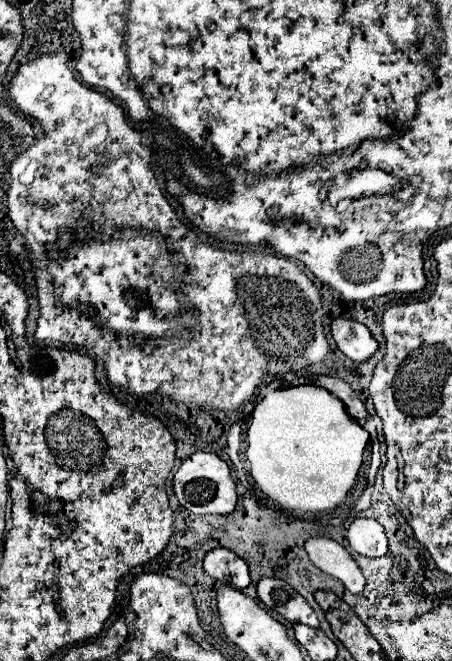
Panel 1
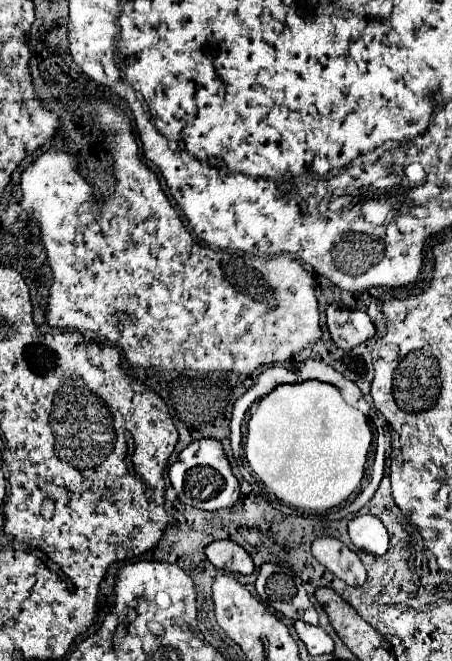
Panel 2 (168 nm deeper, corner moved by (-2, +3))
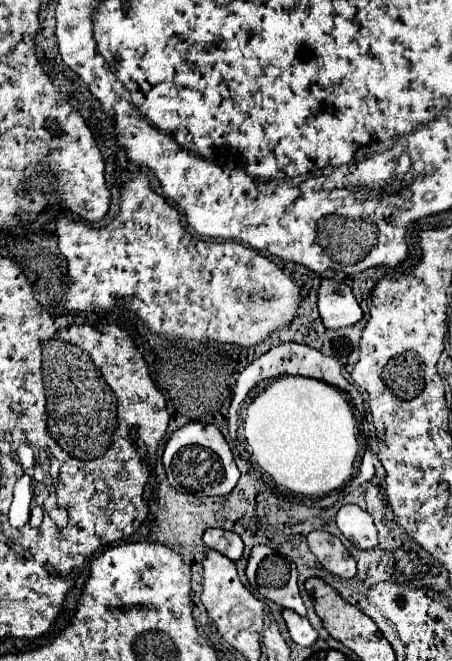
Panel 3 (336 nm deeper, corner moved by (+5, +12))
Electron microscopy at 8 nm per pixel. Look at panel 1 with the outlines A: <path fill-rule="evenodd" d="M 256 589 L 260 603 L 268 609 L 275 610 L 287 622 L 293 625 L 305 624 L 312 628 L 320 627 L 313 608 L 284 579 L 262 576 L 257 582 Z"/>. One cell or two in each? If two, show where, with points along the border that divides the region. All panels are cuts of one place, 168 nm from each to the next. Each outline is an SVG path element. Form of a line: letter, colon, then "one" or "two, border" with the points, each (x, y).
A: one

